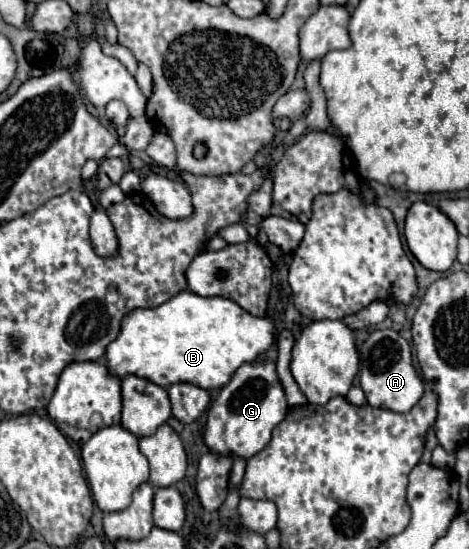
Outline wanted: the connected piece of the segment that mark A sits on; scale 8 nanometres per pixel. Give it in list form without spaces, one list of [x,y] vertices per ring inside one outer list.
[[[392,329],[372,331],[360,347],[360,387],[372,407],[386,407],[398,413],[410,411],[424,393],[424,383],[414,369],[412,351],[404,337]]]

